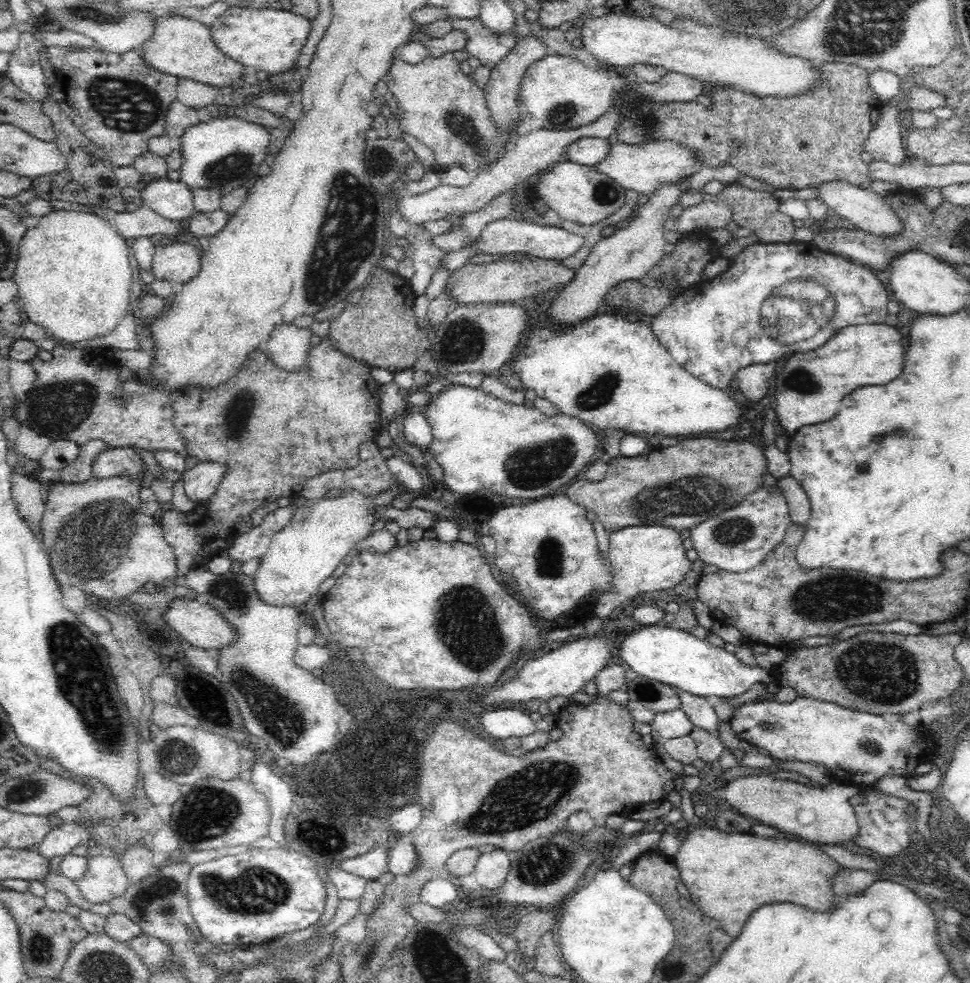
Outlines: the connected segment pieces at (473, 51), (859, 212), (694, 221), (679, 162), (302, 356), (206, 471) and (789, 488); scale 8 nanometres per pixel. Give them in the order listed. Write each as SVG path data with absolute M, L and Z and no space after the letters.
M479 17L468 19L450 19L452 30L466 35L465 48L472 58L477 58L482 67L491 70L514 48L517 37L496 35Z
M826 181L814 186L815 198L824 202L836 215L850 220L853 226L866 230L869 234L878 236L893 236L902 230L902 221L893 212L891 206L886 204L885 198L876 195L868 186L854 186L844 181Z
M719 199L715 202L704 202L704 204L684 209L684 212L678 218L670 216L665 223L665 230L672 230L672 232L677 232L682 236L695 227L724 228L731 220L732 208L730 204L727 204L723 199Z
M654 141L643 145L617 142L611 146L606 158L593 166L598 172L609 176L626 190L636 190L636 192L648 196L664 184L681 180L682 176L690 176L698 171L699 167L701 165L689 148L670 141Z
M278 324L270 334L265 344L259 349L266 353L276 367L282 367L284 371L296 372L306 371L311 373L309 368L310 338L312 331L308 328L298 328L293 324Z
M216 461L199 462L193 468L183 473L185 496L194 506L210 498L218 486L218 482L225 476L226 464Z
M788 474L777 479L777 484L786 498L790 511L791 522L805 526L811 517L811 504L805 490L799 482Z

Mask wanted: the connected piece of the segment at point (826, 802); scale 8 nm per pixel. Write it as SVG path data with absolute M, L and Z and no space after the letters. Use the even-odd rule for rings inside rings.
M768 774L748 776L729 782L725 787L713 791L713 798L736 806L740 814L748 814L760 822L768 822L768 826L796 834L809 842L838 845L850 842L858 835L858 822L848 798L858 794L857 785L846 785L836 780L825 789L808 787L798 782L774 780ZM808 810L808 812L802 812Z

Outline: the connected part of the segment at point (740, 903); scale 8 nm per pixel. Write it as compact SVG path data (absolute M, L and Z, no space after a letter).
M694 827L672 858L692 901L734 939L750 912L764 904L790 902L815 912L828 912L838 899L830 888L830 880L840 864L808 843L783 837L752 838L750 834L724 833L716 827Z

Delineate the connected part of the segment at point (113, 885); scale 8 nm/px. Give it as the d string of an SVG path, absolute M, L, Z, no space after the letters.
M107 853L90 857L86 872L74 883L86 900L102 904L122 896L129 886L121 861Z

